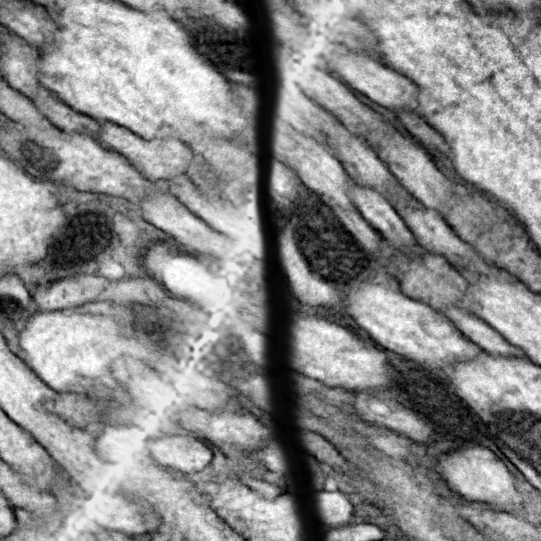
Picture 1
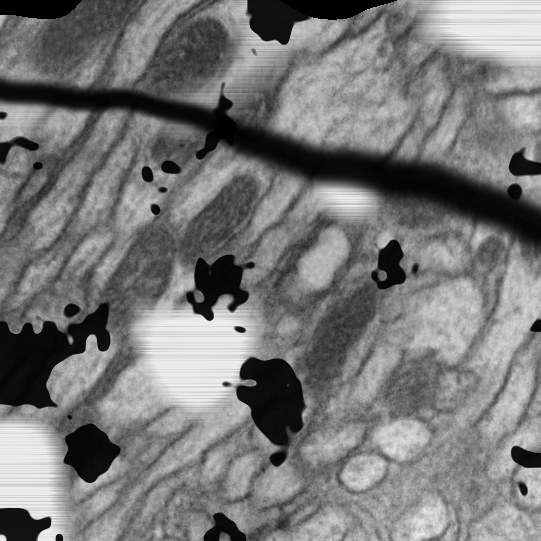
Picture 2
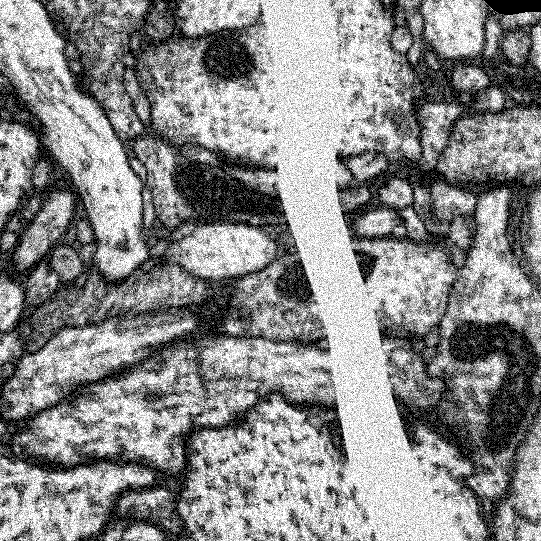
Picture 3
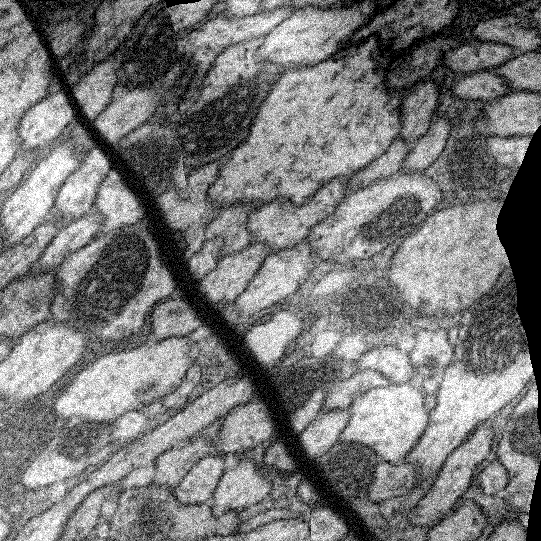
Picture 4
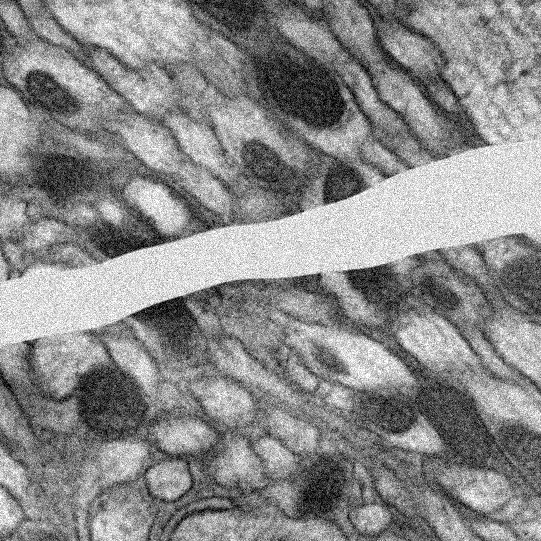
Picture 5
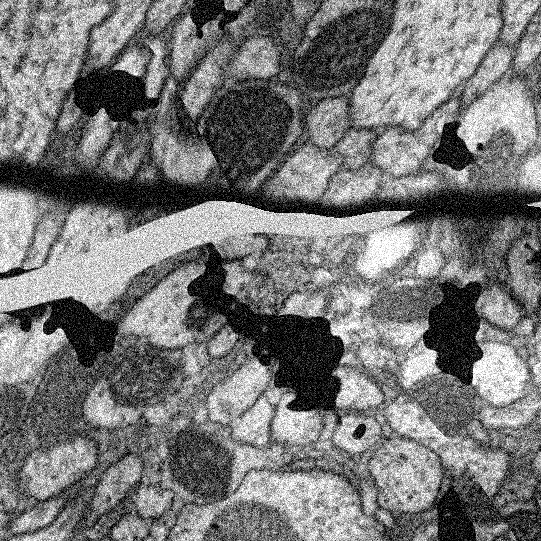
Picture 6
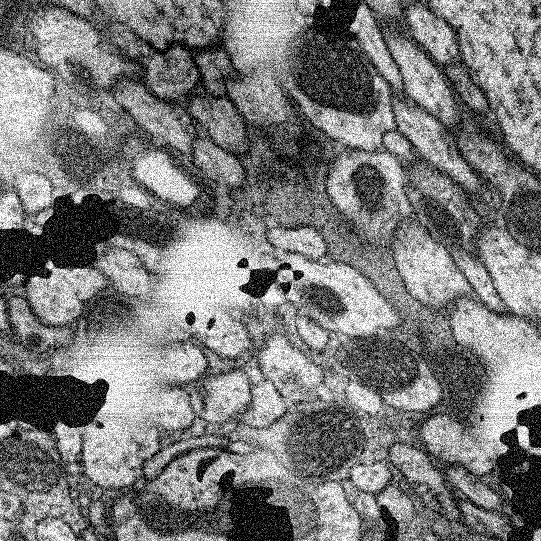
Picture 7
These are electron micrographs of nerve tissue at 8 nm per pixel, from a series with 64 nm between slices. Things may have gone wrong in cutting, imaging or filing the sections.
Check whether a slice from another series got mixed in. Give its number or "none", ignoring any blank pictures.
3

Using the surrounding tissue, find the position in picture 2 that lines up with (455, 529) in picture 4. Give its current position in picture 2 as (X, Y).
(526, 434)

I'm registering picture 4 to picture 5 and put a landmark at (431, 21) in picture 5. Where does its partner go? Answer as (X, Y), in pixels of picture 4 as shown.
(34, 85)

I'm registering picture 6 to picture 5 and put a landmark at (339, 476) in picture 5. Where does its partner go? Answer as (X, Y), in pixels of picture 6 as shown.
(183, 457)

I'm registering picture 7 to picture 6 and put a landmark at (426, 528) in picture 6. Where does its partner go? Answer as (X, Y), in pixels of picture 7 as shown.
(95, 501)

